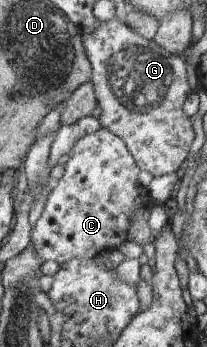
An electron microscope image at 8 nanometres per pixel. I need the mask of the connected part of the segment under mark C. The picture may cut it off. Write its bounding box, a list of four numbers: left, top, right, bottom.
[31,129,153,266]

